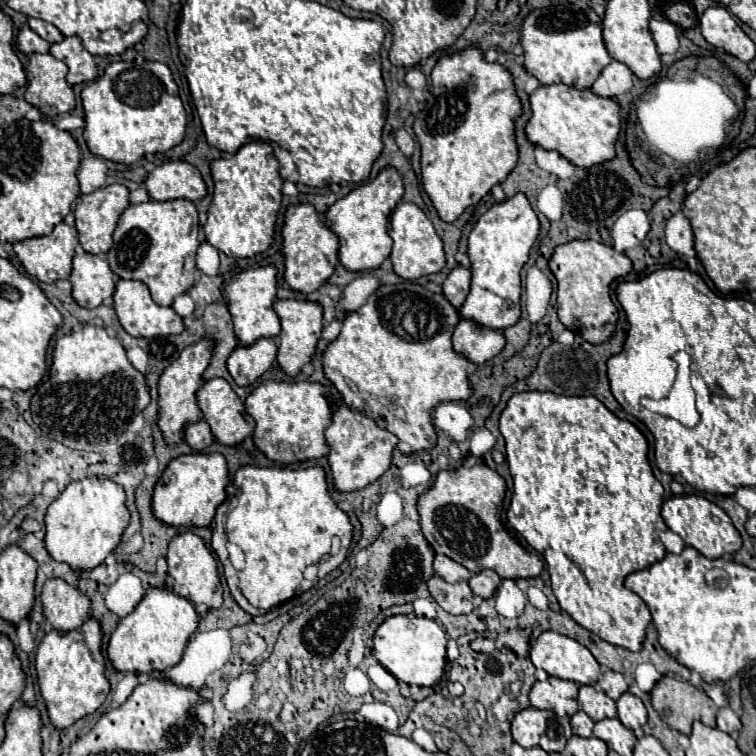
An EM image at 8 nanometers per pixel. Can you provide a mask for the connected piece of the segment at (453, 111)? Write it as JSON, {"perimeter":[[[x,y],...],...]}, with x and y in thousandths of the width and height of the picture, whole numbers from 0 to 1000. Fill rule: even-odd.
{"perimeter":[[[615,65],[597,75],[578,81],[570,97],[573,118],[570,128],[562,136],[562,144],[546,163],[557,194],[557,245],[567,258],[573,274],[589,295],[599,295],[618,274],[631,271],[652,245],[660,245],[671,237],[684,216],[684,189],[679,181],[679,157],[689,149],[689,136],[681,126],[676,97],[660,83],[639,81],[634,65]],[[618,110],[626,110],[628,118],[618,118]]]}

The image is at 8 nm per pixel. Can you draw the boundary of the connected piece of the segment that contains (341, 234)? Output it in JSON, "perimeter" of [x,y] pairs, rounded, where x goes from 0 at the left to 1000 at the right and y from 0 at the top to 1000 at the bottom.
{"perimeter":[[[512,221],[493,239],[480,242],[435,274],[430,282],[430,298],[446,311],[448,348],[459,358],[496,358],[515,340],[520,319],[512,311],[512,295],[530,261],[533,239],[520,221]]]}

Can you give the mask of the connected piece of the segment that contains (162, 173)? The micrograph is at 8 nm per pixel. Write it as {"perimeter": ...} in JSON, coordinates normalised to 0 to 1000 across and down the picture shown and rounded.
{"perimeter":[[[224,213],[210,218],[192,237],[192,250],[202,266],[250,263],[261,266],[274,258],[274,247],[261,221],[245,213]]]}

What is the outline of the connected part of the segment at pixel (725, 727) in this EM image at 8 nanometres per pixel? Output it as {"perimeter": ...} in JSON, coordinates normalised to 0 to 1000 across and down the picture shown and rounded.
{"perimeter":[[[967,935],[951,938],[951,943],[948,943],[948,964],[959,967],[959,970],[964,970],[964,972],[972,972],[972,970],[980,964],[978,946],[970,943]]]}

